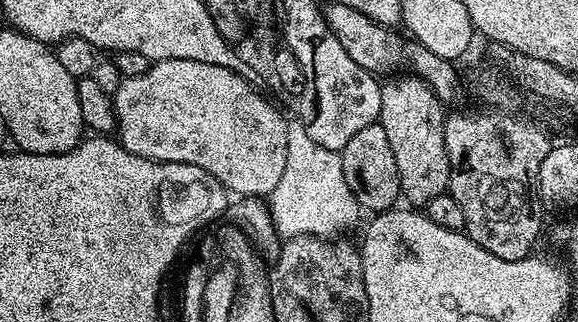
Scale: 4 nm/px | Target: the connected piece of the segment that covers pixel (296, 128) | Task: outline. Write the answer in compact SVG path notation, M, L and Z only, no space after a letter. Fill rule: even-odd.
M294 118L287 123L288 162L284 162L284 175L276 182L276 190L268 197L268 207L272 228L282 238L292 236L320 236L338 238L358 220L360 209L358 199L348 190L344 182L344 166L341 155L332 150L324 150L320 142L308 138L308 130L301 119Z

